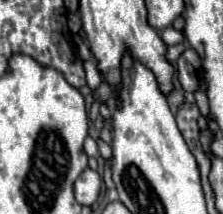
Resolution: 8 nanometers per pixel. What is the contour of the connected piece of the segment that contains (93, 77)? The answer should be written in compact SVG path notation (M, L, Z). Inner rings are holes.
M89 61L85 63L85 69L87 69L87 85L91 87L91 91L95 91L99 87L99 83L101 83L101 75L97 73L95 65L89 63Z

